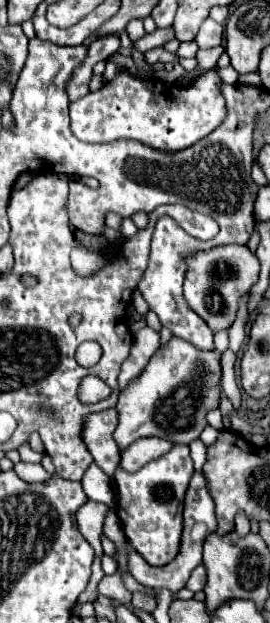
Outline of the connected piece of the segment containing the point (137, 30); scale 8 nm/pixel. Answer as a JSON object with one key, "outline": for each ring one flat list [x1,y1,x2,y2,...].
{"outline":[[139,19,129,21,129,23,127,23,127,27,125,27,125,33,129,35,129,39,131,39,131,41,139,41,139,39,145,35,143,21,139,21]]}

